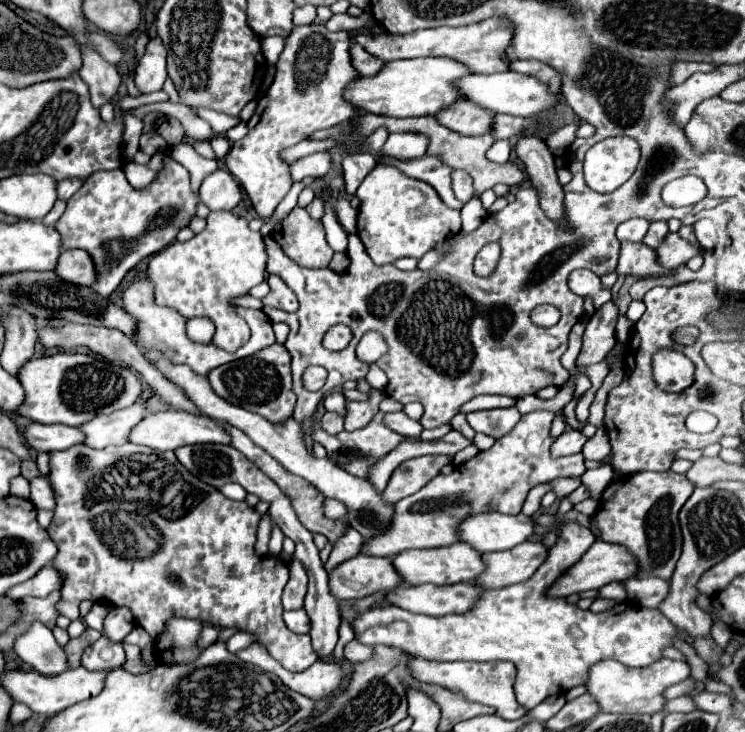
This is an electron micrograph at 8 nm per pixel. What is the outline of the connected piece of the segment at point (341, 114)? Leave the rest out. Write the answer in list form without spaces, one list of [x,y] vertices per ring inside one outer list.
[[[308,26],[306,34],[310,38],[296,38],[296,32],[286,38],[286,48],[276,62],[274,82],[258,100],[256,112],[248,122],[248,134],[234,142],[226,154],[228,172],[238,178],[262,220],[274,216],[276,206],[290,192],[294,182],[290,164],[280,158],[280,152],[312,136],[316,130],[344,124],[348,118],[360,114],[360,110],[344,102],[342,96],[344,86],[360,78],[348,54],[350,36],[346,32],[314,32],[312,26]]]

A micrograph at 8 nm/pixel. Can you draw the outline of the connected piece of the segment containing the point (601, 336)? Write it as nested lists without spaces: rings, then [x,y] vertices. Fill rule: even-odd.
[[[608,302],[602,306],[588,322],[586,332],[582,336],[582,352],[576,360],[578,366],[598,364],[604,360],[604,356],[614,348],[616,344],[616,320],[618,320],[618,308],[614,302]]]

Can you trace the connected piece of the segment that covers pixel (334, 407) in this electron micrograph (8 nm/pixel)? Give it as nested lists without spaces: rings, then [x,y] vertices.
[[[334,390],[334,392],[330,392],[330,394],[324,398],[324,408],[326,408],[328,412],[338,412],[338,414],[346,416],[346,398],[342,396],[342,392]]]

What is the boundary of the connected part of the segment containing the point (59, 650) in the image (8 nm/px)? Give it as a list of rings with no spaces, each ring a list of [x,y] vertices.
[[[34,622],[32,628],[16,640],[14,652],[44,676],[56,676],[70,668],[64,648],[56,642],[52,630],[40,622]]]

